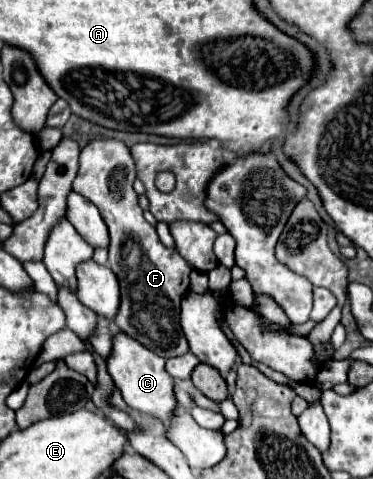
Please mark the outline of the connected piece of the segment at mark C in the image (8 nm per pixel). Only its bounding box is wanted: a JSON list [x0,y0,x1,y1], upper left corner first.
[107,331,177,421]

